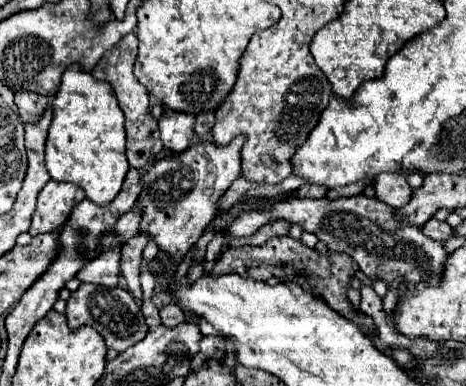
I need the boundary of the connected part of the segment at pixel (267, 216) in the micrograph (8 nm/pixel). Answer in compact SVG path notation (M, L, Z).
M364 194L348 196L348 198L288 198L284 202L274 204L268 210L244 210L240 216L230 222L222 232L228 238L252 236L258 228L266 226L274 220L286 220L290 224L300 224L304 232L312 232L320 242L328 246L328 250L344 252L354 258L360 270L368 278L382 278L384 282L392 282L394 278L404 278L400 284L400 294L404 294L408 282L428 282L436 284L442 274L442 264L448 258L448 252L436 240L430 240L422 234L420 228L412 228L406 222L394 218L394 208L382 204L376 198L368 198Z

